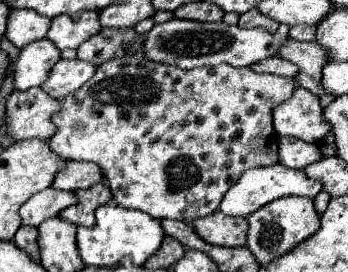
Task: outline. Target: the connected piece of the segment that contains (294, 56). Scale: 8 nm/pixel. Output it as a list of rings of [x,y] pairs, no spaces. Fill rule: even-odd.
[[[288,37],[282,43],[282,49],[278,49],[278,55],[294,65],[298,65],[298,77],[296,83],[314,95],[324,95],[320,87],[320,77],[322,77],[322,67],[326,65],[326,53],[322,51],[320,45],[316,43],[306,43],[306,41],[296,41]]]

